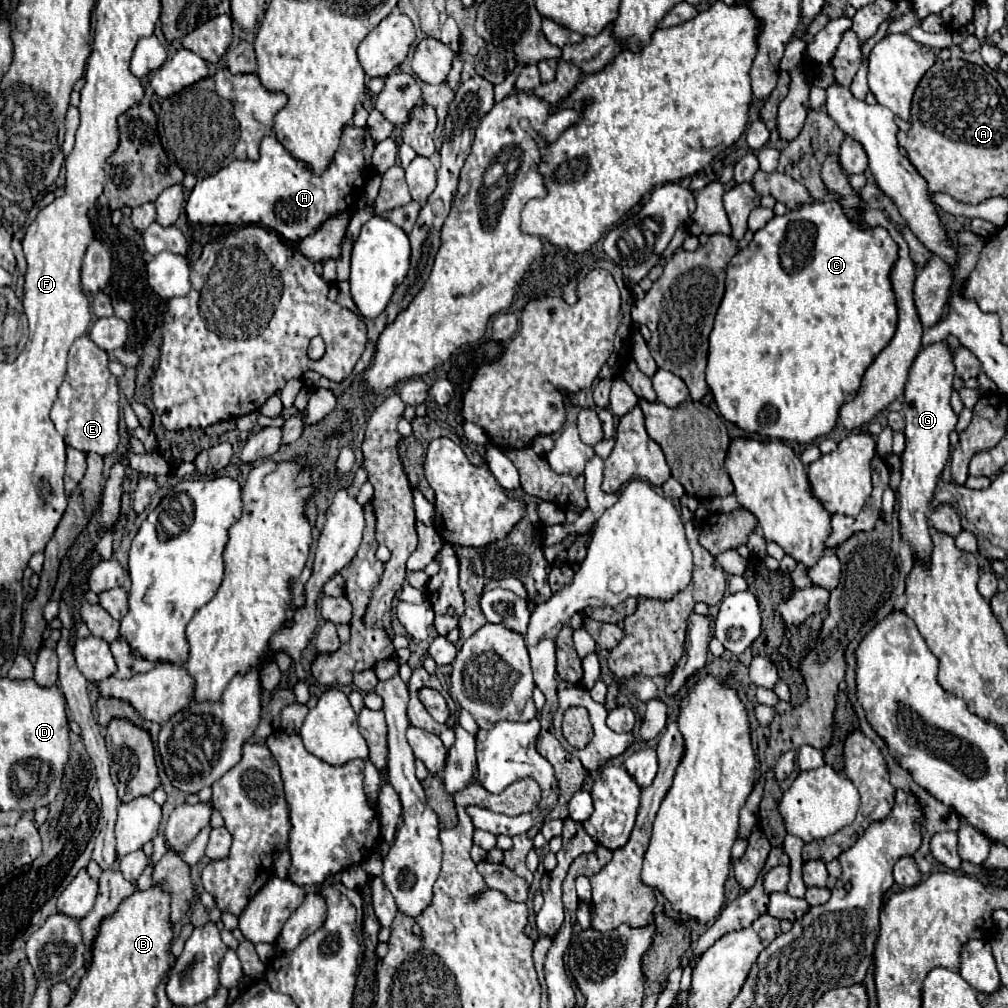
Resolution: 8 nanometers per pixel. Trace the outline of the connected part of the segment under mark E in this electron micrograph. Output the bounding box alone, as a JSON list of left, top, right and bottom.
[52,335,118,455]

